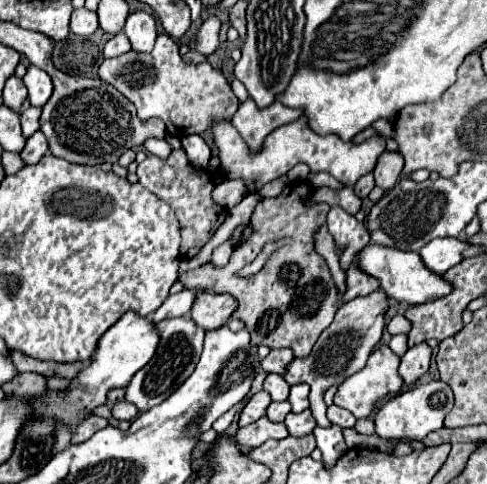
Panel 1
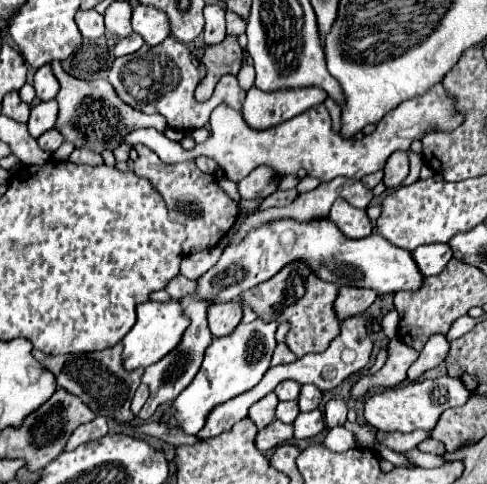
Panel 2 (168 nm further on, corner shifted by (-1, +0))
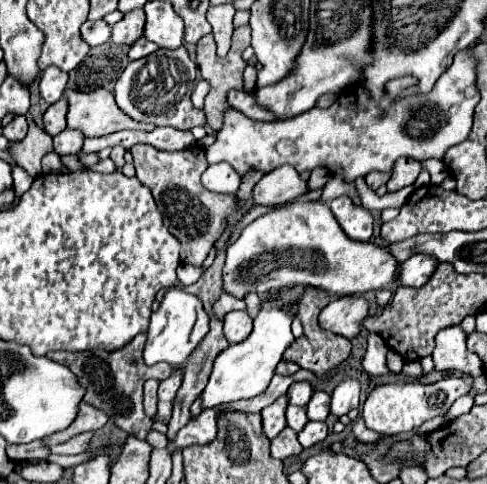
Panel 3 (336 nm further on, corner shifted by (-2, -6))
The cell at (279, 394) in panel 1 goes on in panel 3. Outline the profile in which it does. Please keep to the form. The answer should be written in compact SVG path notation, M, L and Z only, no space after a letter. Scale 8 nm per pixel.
M295 382L287 390L289 404L295 404L295 406L305 406L309 402L311 394L313 394L313 386L309 382Z

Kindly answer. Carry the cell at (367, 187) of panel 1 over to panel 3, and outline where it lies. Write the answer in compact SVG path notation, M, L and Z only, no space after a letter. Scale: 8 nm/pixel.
M371 172L371 174L365 178L365 182L367 182L367 186L369 186L371 190L377 190L377 188L383 186L387 180L389 180L389 174L387 174L387 172L385 172L385 174L383 174L383 172Z

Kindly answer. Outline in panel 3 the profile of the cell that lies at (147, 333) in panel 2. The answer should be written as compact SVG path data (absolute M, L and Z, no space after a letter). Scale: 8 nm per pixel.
M169 288L161 300L159 310L151 314L147 342L143 348L143 360L147 366L153 366L157 362L181 366L207 332L209 332L209 314L203 310L199 298L177 288Z

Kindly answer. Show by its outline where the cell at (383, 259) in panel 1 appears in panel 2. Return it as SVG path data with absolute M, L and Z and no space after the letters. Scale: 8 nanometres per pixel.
M292 218L272 220L258 228L252 228L238 244L228 244L214 264L200 280L196 288L196 300L206 298L214 302L230 302L240 298L242 292L256 284L266 282L282 270L282 266L302 260L310 270L326 282L336 286L358 286L372 288L378 294L418 290L422 286L422 274L408 250L396 248L386 242L380 234L370 234L368 238L350 240L346 238L330 218L314 218L308 222L298 222Z

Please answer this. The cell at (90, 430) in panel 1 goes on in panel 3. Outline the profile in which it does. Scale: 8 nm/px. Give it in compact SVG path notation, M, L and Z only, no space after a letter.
M83 432L83 434L73 436L65 444L51 448L51 452L53 454L81 454L81 452L87 450L87 446L91 444L91 440L93 440L93 432Z

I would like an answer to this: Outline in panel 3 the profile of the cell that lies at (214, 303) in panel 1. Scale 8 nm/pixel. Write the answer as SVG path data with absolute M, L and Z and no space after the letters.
M227 312L225 318L223 318L223 334L227 338L229 344L235 344L235 342L241 342L247 338L247 334L251 332L251 324L253 320L245 314L245 312Z

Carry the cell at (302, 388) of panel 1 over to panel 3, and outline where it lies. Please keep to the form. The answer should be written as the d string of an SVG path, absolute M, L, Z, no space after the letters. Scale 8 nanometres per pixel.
M315 392L307 404L307 416L309 420L325 420L329 414L329 394L327 392Z

